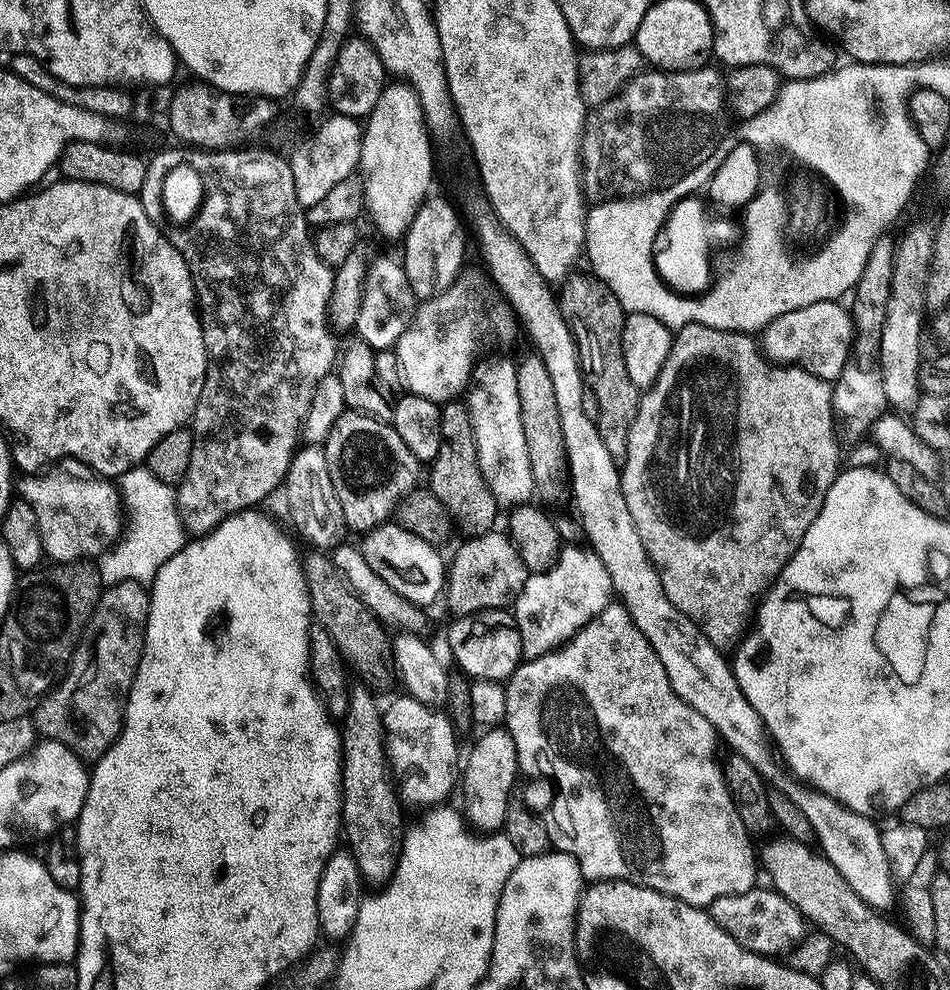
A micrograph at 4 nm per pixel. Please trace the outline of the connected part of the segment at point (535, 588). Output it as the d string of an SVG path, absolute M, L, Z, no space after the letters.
M561 549L557 563L544 573L531 573L512 608L523 642L523 657L544 656L566 644L612 602L612 584L604 564L591 550Z

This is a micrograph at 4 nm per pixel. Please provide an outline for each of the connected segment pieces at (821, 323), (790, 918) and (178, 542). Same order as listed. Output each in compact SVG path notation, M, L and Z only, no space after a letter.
M836 300L814 302L810 306L790 310L769 321L763 327L762 335L762 352L767 359L785 366L802 367L822 380L835 382L852 346L852 313Z
M755 886L746 893L720 896L710 905L710 915L715 924L730 934L750 952L776 954L782 948L791 949L806 935L806 919L780 892L771 887Z
M137 466L118 477L118 493L126 519L112 552L110 548L99 557L99 583L104 586L118 582L151 585L158 570L162 570L164 563L174 558L174 554L178 554L186 543L184 524L180 521L176 506L177 489L162 482L162 478L158 478L146 466Z

